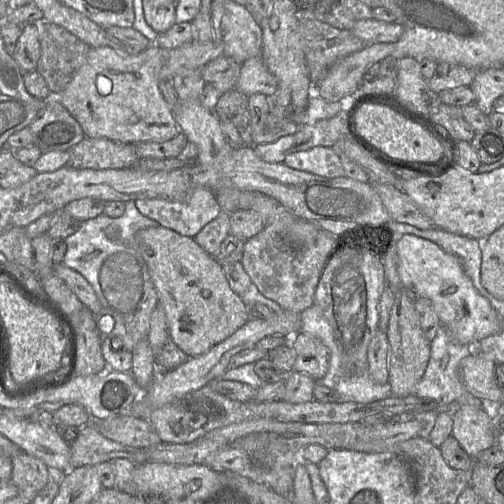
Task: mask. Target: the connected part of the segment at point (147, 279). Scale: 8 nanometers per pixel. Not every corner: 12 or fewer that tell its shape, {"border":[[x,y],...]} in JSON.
{"border":[[134,200],[83,221],[62,263],[101,303],[102,338],[132,352],[159,302]]}

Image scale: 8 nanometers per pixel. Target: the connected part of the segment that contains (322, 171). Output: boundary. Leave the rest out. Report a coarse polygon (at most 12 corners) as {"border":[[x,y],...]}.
{"border":[[332,147],[287,155],[292,169],[327,178],[345,176]]}

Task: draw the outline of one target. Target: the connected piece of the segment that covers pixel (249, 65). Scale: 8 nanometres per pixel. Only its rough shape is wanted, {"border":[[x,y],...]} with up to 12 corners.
{"border":[[261,54],[242,63],[235,88],[274,95],[277,81]]}

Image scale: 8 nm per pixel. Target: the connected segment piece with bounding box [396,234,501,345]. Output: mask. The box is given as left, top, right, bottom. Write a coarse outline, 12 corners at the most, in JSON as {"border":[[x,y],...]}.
{"border":[[413,234],[397,241],[405,290],[429,299],[464,345],[501,322],[460,259]]}

